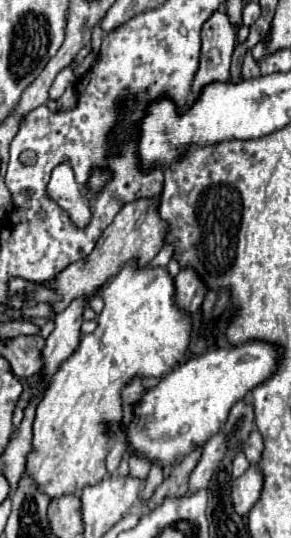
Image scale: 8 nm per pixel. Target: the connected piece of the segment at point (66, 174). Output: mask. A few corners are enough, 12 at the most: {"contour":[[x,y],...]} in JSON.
{"contour":[[67,161],[53,169],[49,195],[77,227],[91,219],[89,205]]}

